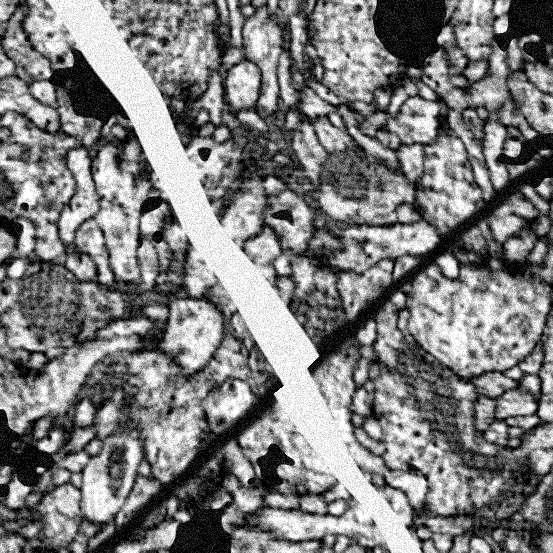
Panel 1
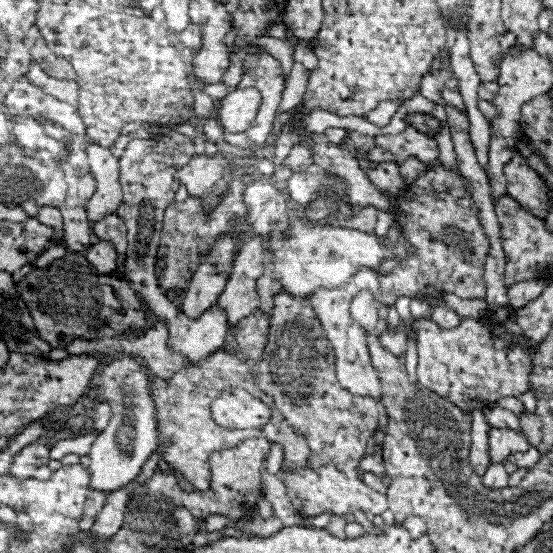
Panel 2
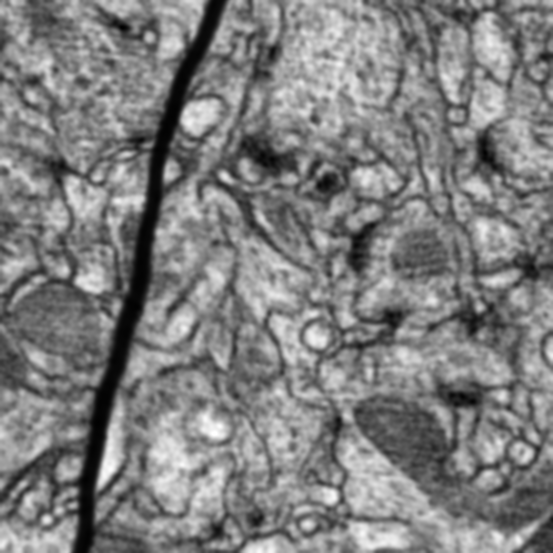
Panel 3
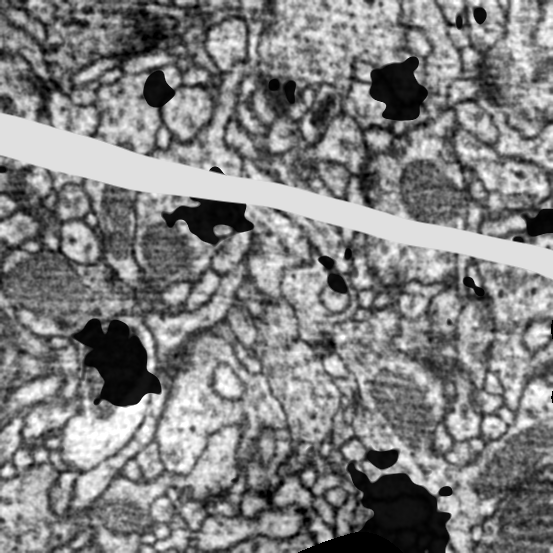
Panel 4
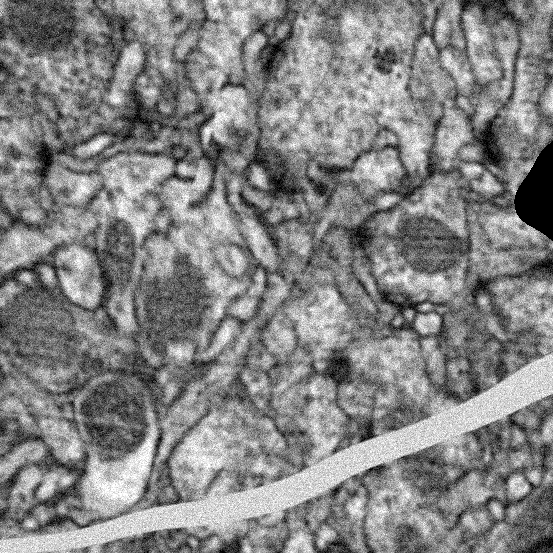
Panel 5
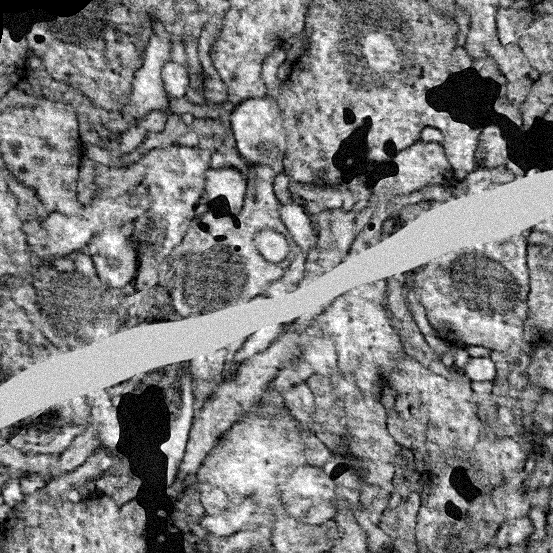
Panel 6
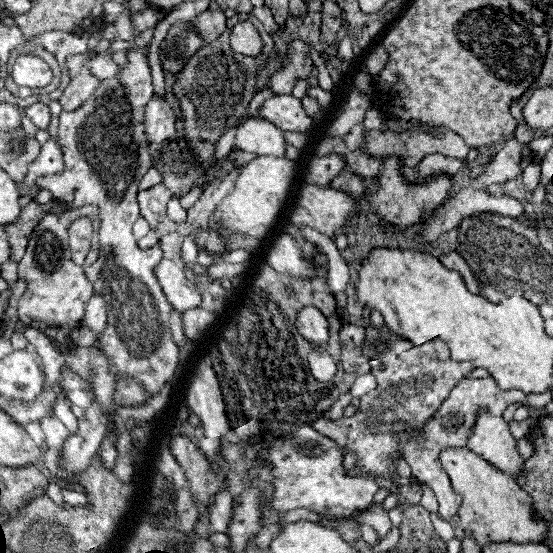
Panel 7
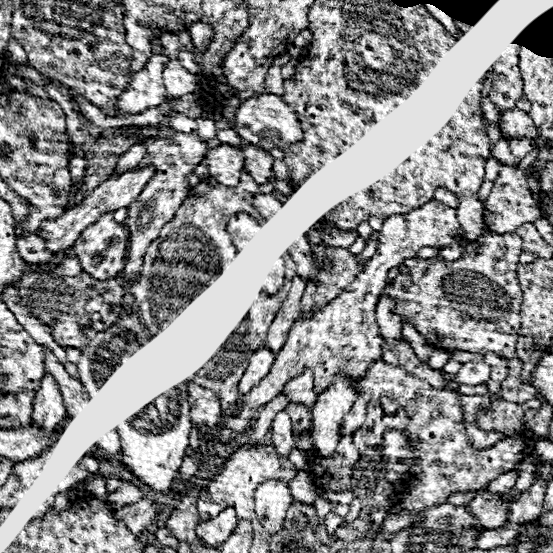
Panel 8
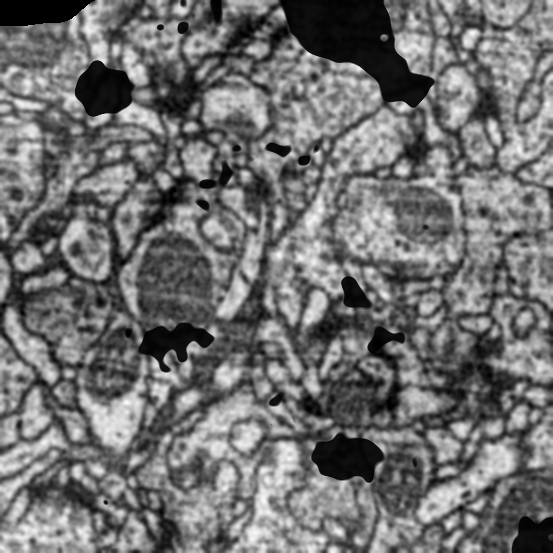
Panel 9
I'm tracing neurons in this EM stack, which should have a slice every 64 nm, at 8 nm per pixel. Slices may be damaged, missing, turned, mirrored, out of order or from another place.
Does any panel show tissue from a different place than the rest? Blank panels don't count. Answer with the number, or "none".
7

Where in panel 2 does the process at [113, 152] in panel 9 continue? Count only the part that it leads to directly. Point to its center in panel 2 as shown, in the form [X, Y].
[105, 166]

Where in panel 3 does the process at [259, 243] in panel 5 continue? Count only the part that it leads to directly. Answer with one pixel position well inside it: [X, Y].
[266, 279]

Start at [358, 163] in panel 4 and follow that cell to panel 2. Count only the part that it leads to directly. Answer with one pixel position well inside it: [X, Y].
[378, 155]

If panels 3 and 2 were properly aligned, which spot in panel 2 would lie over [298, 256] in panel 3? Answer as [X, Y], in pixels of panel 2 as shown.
[339, 220]

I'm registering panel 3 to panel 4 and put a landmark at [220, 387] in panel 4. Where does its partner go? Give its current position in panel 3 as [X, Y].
[205, 429]

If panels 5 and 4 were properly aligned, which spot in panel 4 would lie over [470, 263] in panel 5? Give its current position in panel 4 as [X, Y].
[470, 215]

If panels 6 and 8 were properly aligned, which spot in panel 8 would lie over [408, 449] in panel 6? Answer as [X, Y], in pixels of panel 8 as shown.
[374, 460]

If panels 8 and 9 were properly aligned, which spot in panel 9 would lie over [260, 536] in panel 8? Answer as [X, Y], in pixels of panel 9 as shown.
[239, 472]

